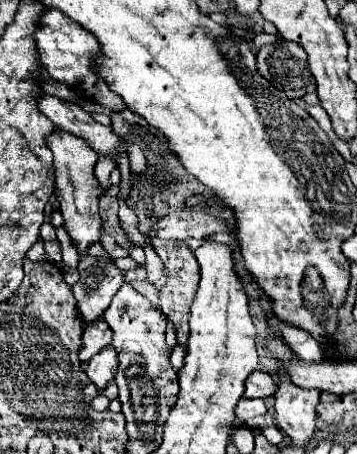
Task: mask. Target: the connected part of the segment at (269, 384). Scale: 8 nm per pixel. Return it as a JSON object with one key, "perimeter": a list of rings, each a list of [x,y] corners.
{"perimeter":[[[254,371],[250,373],[250,377],[246,379],[246,391],[244,391],[244,397],[248,399],[266,399],[270,395],[274,395],[278,391],[278,383],[276,379],[272,379],[268,373],[262,373],[262,371]]]}

